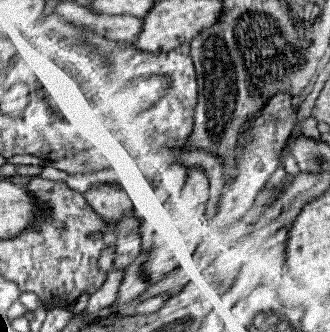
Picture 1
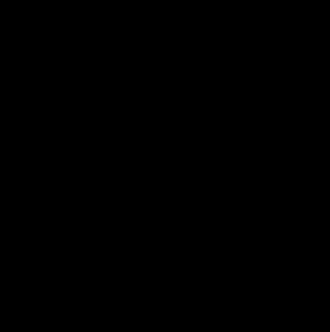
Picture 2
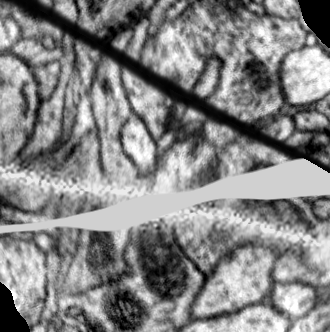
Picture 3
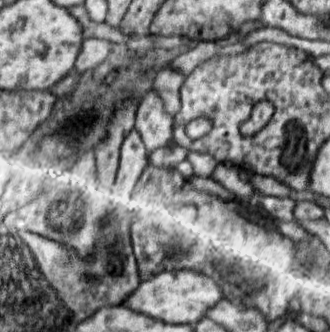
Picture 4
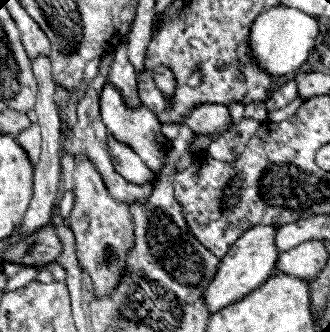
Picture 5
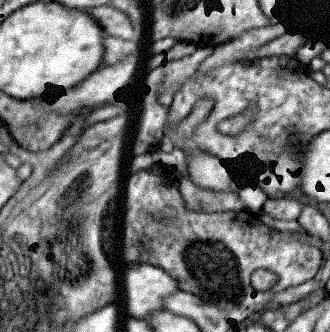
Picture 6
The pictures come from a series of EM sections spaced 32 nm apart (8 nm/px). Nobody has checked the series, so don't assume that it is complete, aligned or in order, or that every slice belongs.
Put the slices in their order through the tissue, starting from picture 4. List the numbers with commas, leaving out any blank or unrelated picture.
4, 3, 6, 5, 1

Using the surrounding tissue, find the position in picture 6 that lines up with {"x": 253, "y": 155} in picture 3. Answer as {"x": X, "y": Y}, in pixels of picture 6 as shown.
{"x": 218, "y": 231}

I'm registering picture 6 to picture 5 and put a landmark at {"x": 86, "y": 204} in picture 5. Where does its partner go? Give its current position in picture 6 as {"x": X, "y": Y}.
{"x": 116, "y": 128}

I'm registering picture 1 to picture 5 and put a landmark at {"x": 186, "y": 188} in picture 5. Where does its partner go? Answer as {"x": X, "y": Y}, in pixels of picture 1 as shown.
{"x": 174, "y": 129}

